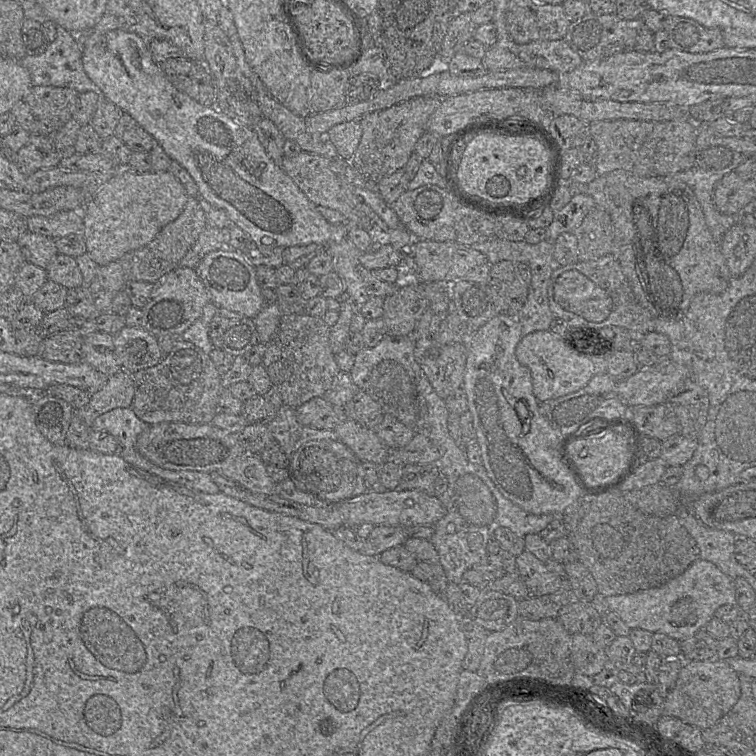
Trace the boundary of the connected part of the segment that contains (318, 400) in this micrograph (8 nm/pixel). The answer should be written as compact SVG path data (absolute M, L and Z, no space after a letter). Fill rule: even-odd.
M315 397L295 409L297 419L303 426L334 430L347 417L344 408L338 408L323 397Z

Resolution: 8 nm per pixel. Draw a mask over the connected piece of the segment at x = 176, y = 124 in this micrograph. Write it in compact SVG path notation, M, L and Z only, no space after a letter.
M122 29L111 30L92 47L82 47L82 63L87 76L98 87L101 96L116 105L123 113L129 114L150 134L166 155L189 173L197 186L198 196L213 208L226 213L230 225L242 229L249 240L257 246L262 246L262 237L274 239L274 244L265 246L268 248L312 243L322 245L332 259L333 271L345 284L345 294L352 298L357 306L368 300L370 296L359 273L359 257L363 252L348 239L346 226L329 223L317 211L317 206L287 175L279 162L269 157L253 128L241 125L215 106L199 104L177 90L153 60L145 38Z

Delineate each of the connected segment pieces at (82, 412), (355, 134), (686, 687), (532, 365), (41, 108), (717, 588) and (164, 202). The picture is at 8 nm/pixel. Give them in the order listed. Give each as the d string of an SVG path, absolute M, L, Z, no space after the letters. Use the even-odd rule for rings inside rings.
M119 370L108 377L103 388L90 395L86 406L76 410L76 415L89 427L100 415L116 408L129 408L135 394L135 384L130 373Z
M355 119L336 124L328 130L326 136L338 156L349 162L362 138L361 121Z
M718 658L684 661L676 684L664 699L662 716L672 716L701 730L716 724L740 697L739 674Z
M550 330L535 331L523 336L516 347L516 358L529 369L533 392L540 403L577 392L594 376L591 357L578 355L567 345L565 338Z
M32 86L24 100L33 116L54 133L73 118L78 97L71 88Z
M696 560L683 573L668 582L632 594L606 597L611 612L617 614L630 629L663 633L683 641L703 630L722 605L735 604L734 580L707 560Z
M119 169L94 195L88 198L81 210L83 219L81 233L85 240L86 254L98 266L104 266L130 251L144 247L164 226L181 214L188 198L182 184L168 171L136 173L129 169Z

